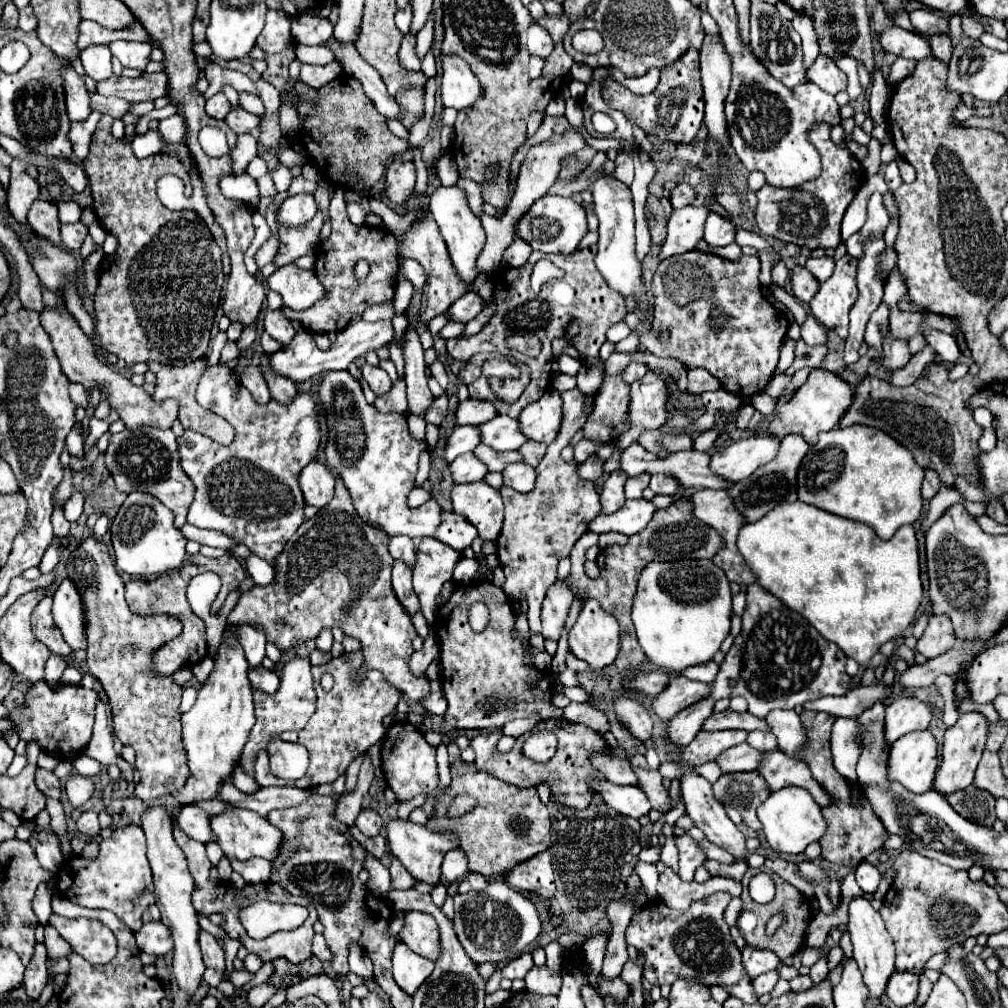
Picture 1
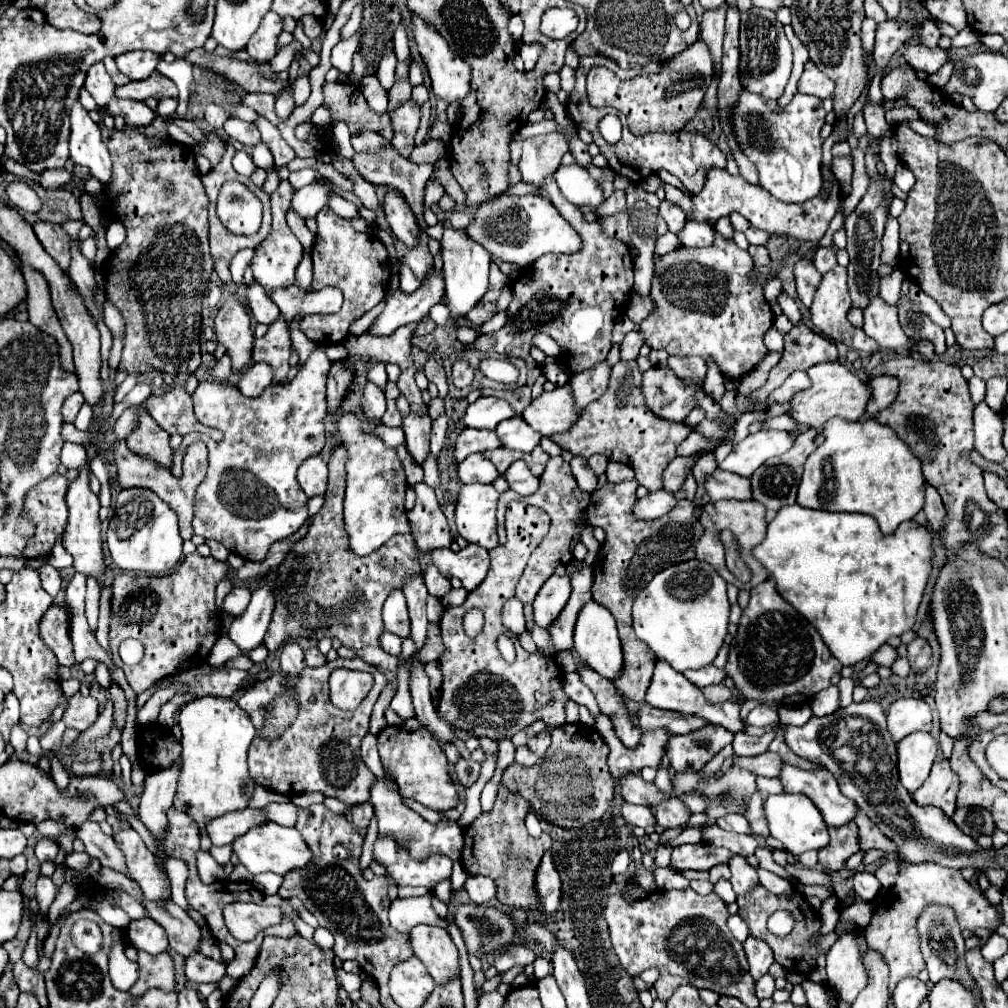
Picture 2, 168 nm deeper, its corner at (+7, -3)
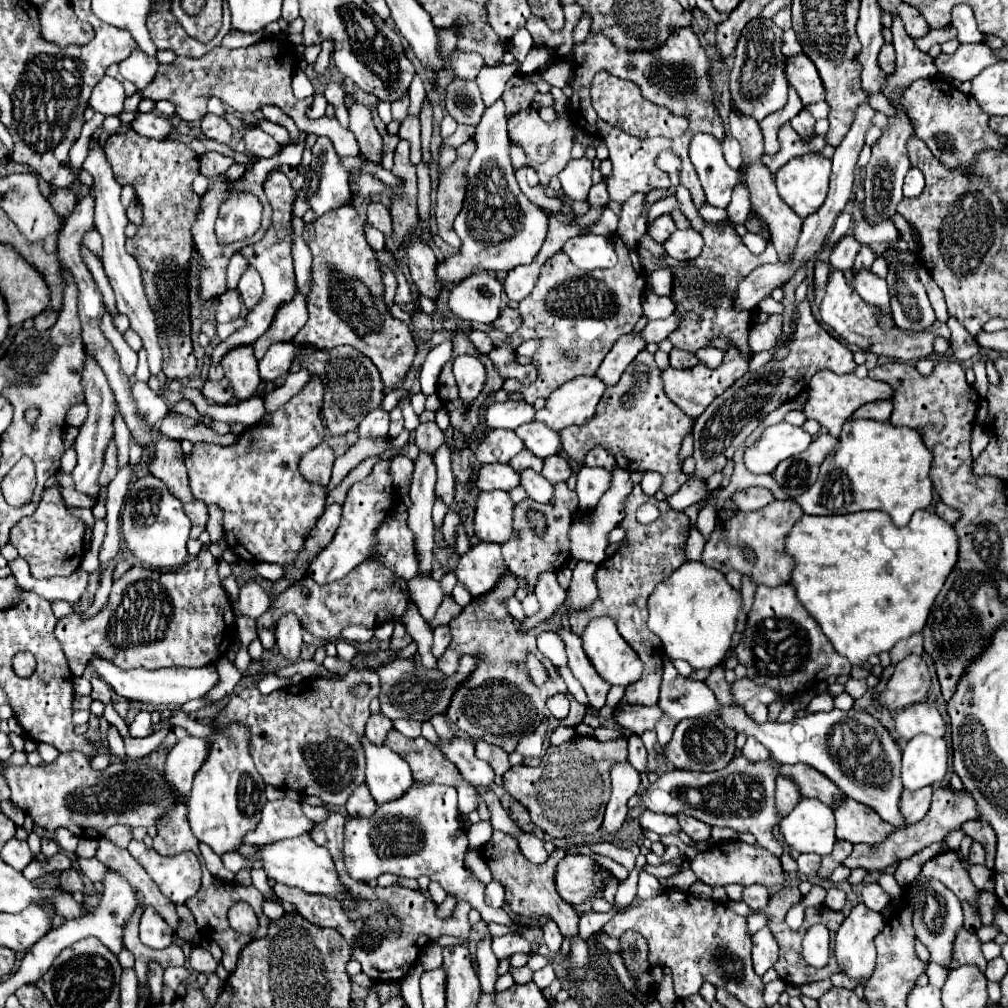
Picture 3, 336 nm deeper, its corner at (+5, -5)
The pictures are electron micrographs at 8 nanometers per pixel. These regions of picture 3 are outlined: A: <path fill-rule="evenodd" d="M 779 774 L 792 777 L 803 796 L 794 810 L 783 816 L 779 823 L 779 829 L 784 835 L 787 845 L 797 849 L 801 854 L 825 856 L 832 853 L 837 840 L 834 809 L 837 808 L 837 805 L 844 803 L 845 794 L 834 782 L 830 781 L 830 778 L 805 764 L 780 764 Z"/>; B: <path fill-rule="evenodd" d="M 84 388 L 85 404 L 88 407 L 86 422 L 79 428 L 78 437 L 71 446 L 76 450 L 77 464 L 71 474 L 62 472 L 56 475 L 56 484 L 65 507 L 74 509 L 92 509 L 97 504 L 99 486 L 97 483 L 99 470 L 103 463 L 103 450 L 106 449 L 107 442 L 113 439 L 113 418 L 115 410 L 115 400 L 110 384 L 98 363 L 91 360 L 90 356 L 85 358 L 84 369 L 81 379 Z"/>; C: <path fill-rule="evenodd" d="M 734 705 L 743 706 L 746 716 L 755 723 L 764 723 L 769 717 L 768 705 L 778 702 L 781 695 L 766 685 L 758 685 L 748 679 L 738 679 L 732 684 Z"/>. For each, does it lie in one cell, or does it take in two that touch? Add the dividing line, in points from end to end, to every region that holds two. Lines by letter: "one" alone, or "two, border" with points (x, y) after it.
A: two, border (803, 797), (817, 797), (833, 810)
B: two, border (71, 474), (74, 485), (78, 490), (89, 493), (96, 498)
C: two, border (742, 705), (748, 699), (757, 699), (767, 705)

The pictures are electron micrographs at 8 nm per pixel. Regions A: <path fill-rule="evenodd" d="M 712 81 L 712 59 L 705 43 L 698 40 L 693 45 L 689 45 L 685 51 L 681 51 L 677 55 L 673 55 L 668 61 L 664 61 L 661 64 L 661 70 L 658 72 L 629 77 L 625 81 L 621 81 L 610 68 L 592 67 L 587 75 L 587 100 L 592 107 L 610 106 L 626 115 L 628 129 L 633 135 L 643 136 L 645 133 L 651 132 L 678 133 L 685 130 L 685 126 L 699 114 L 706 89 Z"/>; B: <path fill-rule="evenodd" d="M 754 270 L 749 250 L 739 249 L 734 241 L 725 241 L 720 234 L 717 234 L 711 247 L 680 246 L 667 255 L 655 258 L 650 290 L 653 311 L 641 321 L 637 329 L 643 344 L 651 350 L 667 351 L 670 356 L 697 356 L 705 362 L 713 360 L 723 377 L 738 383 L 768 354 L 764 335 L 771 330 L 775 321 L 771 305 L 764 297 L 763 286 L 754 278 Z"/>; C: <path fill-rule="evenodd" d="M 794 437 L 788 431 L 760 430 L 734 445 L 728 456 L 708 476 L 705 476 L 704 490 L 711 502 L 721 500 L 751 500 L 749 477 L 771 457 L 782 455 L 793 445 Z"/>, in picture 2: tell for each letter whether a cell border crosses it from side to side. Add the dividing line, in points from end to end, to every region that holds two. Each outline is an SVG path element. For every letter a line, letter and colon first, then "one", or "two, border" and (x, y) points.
A: one
B: one
C: two, border (717, 468), (722, 468), (748, 478)

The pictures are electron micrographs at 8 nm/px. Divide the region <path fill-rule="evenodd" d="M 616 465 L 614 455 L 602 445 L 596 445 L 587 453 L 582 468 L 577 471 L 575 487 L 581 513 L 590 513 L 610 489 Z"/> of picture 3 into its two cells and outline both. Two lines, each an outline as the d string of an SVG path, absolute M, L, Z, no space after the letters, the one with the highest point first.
M596 445L587 453L584 464L587 467L604 467L604 469L612 469L617 465L614 455L602 445Z
M585 464L577 471L577 485L575 492L579 499L578 510L581 513L590 513L613 481L615 468L587 467Z

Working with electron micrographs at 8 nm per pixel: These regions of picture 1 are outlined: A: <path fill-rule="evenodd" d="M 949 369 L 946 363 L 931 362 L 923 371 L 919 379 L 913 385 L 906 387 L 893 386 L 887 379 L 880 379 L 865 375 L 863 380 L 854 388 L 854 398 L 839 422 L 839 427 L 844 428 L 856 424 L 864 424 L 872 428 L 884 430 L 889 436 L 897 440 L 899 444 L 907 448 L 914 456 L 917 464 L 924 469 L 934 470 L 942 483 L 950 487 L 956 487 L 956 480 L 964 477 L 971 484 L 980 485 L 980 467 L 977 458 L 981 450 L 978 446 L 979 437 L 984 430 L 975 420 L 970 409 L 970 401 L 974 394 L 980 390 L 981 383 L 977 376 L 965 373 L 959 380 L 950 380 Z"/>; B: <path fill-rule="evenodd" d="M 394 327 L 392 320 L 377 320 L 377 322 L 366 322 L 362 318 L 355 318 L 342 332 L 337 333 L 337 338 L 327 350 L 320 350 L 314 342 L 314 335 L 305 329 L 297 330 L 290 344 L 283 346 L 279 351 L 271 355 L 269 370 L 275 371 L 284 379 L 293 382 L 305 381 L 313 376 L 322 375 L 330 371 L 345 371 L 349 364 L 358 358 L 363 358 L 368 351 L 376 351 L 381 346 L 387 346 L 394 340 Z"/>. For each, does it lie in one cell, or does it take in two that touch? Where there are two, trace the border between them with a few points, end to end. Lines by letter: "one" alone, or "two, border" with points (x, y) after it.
A: one
B: one

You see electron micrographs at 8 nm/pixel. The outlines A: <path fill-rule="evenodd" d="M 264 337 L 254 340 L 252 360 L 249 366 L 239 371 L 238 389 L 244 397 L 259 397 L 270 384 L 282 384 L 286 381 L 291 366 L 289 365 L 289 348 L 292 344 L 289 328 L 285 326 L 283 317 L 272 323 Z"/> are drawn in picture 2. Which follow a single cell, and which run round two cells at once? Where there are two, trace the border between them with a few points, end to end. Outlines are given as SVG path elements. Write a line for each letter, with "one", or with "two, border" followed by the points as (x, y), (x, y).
A: two, border (251, 362), (265, 362), (271, 369), (273, 383)

